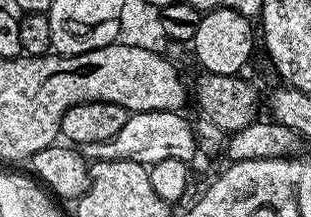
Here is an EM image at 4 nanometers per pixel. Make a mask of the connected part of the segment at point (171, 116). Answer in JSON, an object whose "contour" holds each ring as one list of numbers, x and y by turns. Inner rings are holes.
{"contour":[[132,112,127,115,124,127,108,138,108,142,88,142,81,145,82,157,88,162,99,160,131,160,153,166,165,160,193,161,196,156,196,132,188,121,177,112]]}

